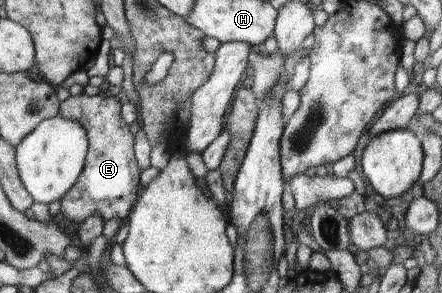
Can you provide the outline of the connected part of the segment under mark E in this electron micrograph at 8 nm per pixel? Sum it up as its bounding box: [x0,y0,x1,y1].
[59,95,142,222]

